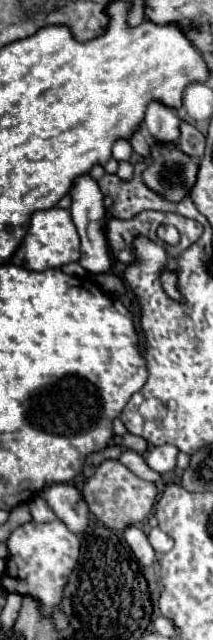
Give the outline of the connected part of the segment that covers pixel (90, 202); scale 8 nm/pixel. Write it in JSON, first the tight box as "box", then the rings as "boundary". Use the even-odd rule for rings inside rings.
{"box":[69,175,111,273],"boundary":[[[79,175],[73,181],[73,187],[69,191],[71,195],[71,217],[73,223],[79,231],[81,237],[81,257],[79,257],[79,265],[83,269],[87,269],[89,273],[105,273],[111,267],[111,259],[109,259],[109,247],[105,245],[105,237],[101,237],[101,221],[105,221],[105,207],[103,207],[103,193],[99,191],[97,181],[91,175]]]}

